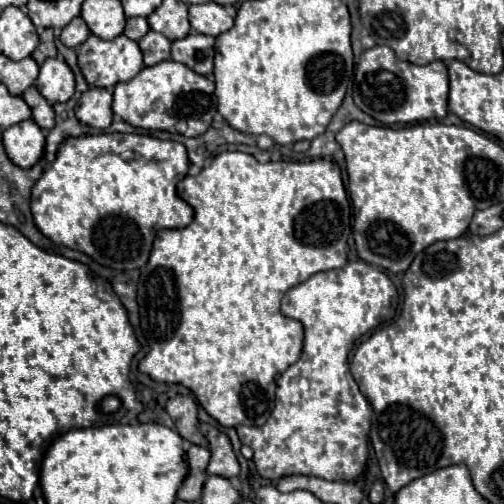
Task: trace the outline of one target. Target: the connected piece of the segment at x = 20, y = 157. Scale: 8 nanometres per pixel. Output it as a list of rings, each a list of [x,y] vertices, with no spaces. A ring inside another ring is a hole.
[[[25,120],[9,126],[3,132],[3,144],[13,164],[21,168],[31,168],[43,154],[45,134],[33,120]]]

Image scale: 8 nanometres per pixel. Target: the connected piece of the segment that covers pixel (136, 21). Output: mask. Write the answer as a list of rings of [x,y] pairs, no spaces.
[[[129,18],[127,26],[125,26],[125,36],[129,36],[131,40],[139,40],[149,32],[149,22],[147,18]]]

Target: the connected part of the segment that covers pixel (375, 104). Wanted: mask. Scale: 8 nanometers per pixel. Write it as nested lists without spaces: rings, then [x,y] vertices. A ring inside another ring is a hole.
[[[373,46],[361,54],[355,80],[361,94],[357,106],[365,114],[383,124],[423,122],[429,118],[441,120],[447,114],[449,78],[447,78],[447,66],[441,60],[435,60],[425,66],[415,66],[395,58],[393,50],[387,46]]]

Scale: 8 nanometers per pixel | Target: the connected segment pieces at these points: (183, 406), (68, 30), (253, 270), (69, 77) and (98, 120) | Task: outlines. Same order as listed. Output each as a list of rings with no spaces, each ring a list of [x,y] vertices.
[[[175,396],[175,398],[171,398],[167,402],[165,410],[173,418],[173,422],[177,426],[177,432],[185,440],[189,440],[189,442],[193,442],[197,446],[207,446],[209,444],[207,438],[197,428],[197,404],[195,404],[195,400],[191,396]]]
[[[73,18],[73,20],[63,28],[63,32],[61,32],[59,38],[61,38],[61,42],[63,42],[65,46],[77,48],[79,44],[83,44],[83,42],[87,40],[89,34],[91,34],[91,32],[89,32],[85,20],[83,20],[83,18]]]
[[[221,152],[213,158],[213,162],[203,168],[197,176],[185,176],[177,184],[177,192],[183,200],[187,200],[195,208],[195,218],[189,226],[181,230],[161,230],[155,238],[149,262],[141,270],[139,286],[137,286],[137,302],[139,302],[139,314],[141,314],[141,328],[145,338],[149,340],[149,354],[141,360],[139,370],[143,374],[149,374],[157,382],[169,382],[169,384],[183,384],[191,390],[196,401],[207,410],[209,416],[213,416],[221,426],[261,426],[273,412],[273,400],[275,400],[275,380],[281,376],[293,362],[299,360],[301,346],[303,346],[303,324],[299,320],[287,318],[279,310],[279,302],[285,296],[287,290],[293,286],[305,282],[309,276],[325,270],[343,268],[347,264],[347,238],[351,234],[351,208],[349,198],[343,186],[341,168],[327,158],[311,160],[311,162],[265,162],[261,164],[251,154],[245,152]]]
[[[47,58],[39,70],[35,84],[49,102],[67,102],[75,94],[75,76],[69,64],[61,58]]]
[[[89,88],[79,98],[79,106],[77,106],[75,114],[83,124],[105,130],[111,124],[111,118],[113,118],[111,102],[113,102],[113,96],[111,96],[109,90]]]

